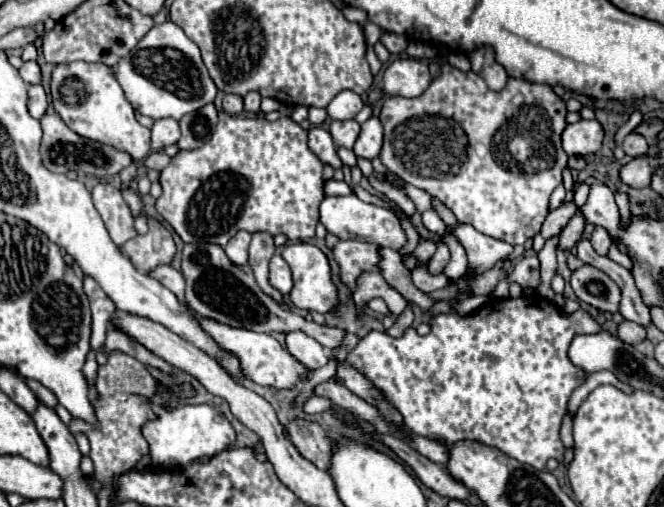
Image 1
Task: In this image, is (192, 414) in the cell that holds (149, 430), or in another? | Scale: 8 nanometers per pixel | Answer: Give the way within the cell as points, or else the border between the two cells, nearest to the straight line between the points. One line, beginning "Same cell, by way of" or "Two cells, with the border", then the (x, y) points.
Same cell, by way of (151, 431), (166, 436)

